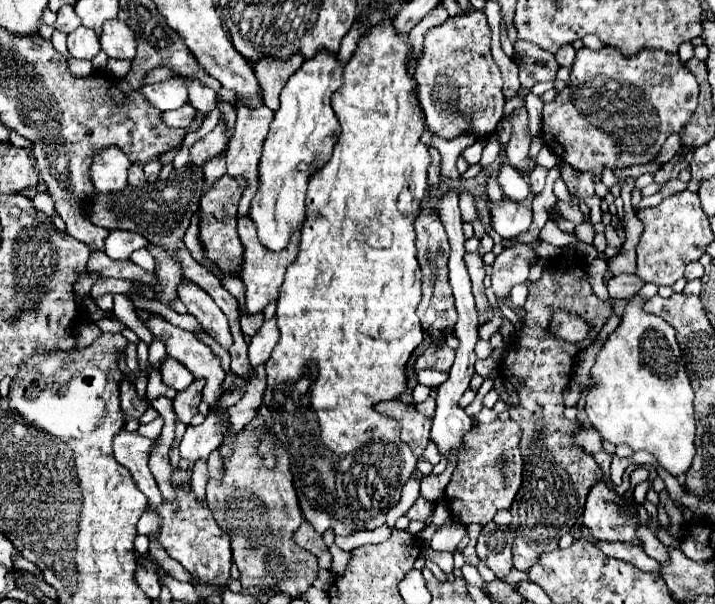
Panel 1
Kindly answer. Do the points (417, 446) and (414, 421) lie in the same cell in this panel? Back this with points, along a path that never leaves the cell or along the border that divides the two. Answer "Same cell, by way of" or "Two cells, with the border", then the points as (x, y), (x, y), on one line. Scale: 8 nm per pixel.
Same cell, by way of (417, 434)

